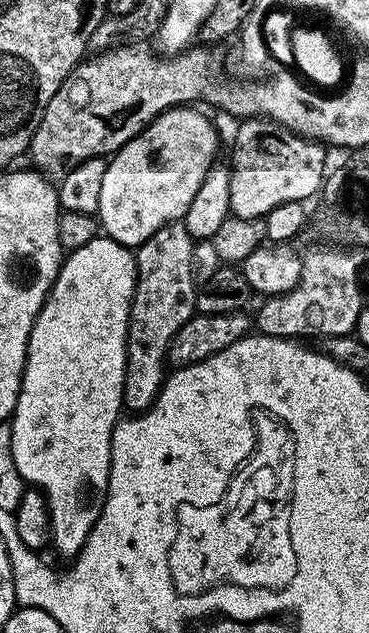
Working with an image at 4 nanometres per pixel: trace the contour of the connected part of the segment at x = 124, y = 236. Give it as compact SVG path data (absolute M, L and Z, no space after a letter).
M147 128L143 129L134 139L129 139L119 151L114 152L112 158L107 162L104 185L100 189L100 209L96 216L101 230L109 238L131 249L137 249L141 243L148 241L148 237L152 237L152 233L156 233L164 225L185 220L188 209L196 197L196 189L200 189L196 187L196 181L190 181L190 183L184 181L182 185L180 177L174 177L176 179L174 187L160 187L160 189L154 187L154 175L150 179L150 135L144 133L148 133Z

